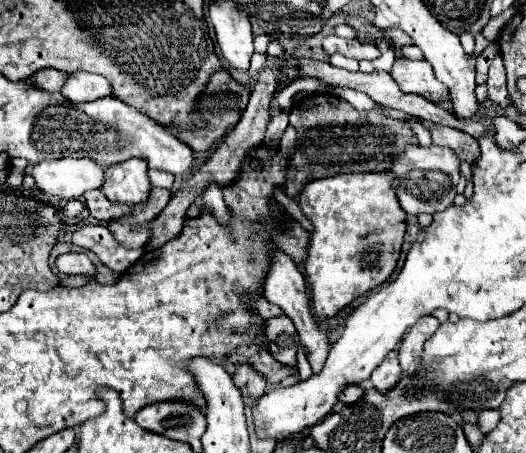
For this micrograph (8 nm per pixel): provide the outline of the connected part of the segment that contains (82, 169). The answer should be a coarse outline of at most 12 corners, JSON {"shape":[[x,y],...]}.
{"shape":[[90,158],[36,164],[42,192],[72,200],[102,188],[106,168]]}

